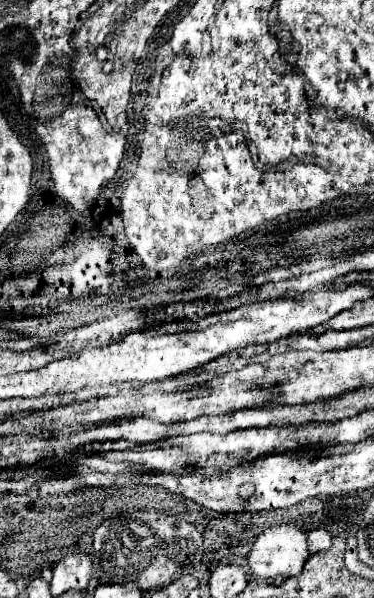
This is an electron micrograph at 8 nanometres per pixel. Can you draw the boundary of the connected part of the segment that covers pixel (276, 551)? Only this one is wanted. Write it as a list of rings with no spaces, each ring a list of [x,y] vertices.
[[[280,524],[274,528],[264,530],[258,540],[254,542],[254,548],[248,556],[248,566],[254,576],[262,580],[272,580],[276,576],[298,576],[304,568],[304,562],[310,558],[308,544],[306,544],[306,530],[298,528],[296,524]]]

